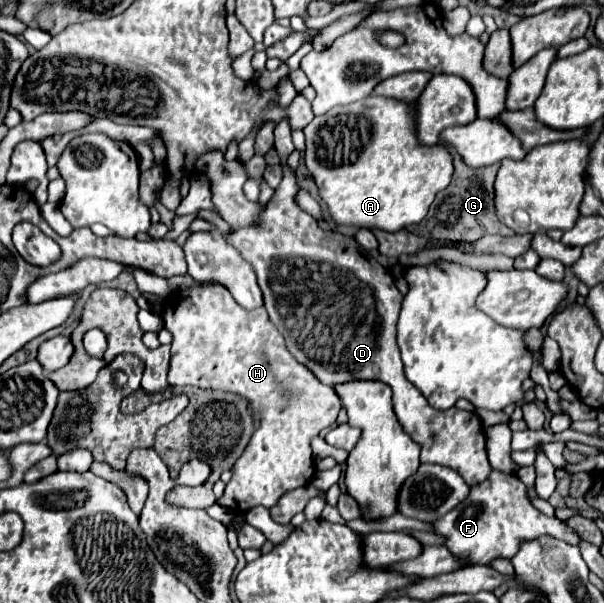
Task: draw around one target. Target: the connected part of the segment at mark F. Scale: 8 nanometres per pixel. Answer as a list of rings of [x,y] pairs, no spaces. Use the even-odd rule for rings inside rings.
[[[493,471],[487,483],[479,483],[479,487],[471,489],[471,495],[451,509],[447,515],[435,519],[433,531],[443,535],[443,547],[449,549],[451,555],[457,555],[467,565],[491,565],[495,559],[511,559],[523,541],[533,541],[539,535],[551,535],[569,545],[579,545],[579,535],[557,517],[547,517],[539,513],[527,493],[525,485],[515,475],[505,475]]]

